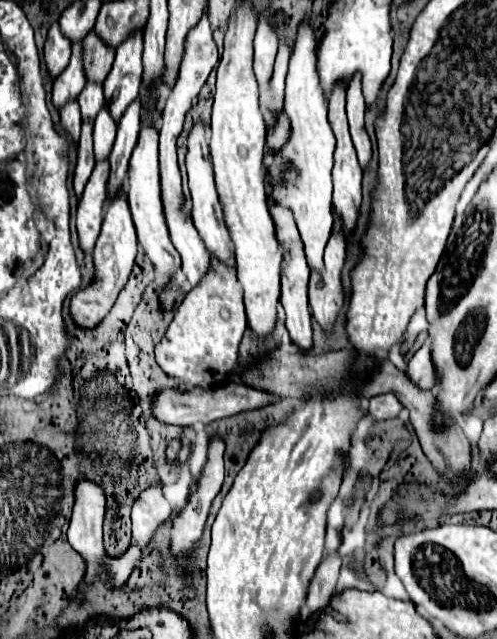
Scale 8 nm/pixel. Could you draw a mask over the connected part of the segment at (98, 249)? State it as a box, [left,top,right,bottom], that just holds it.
[71,191,137,327]

